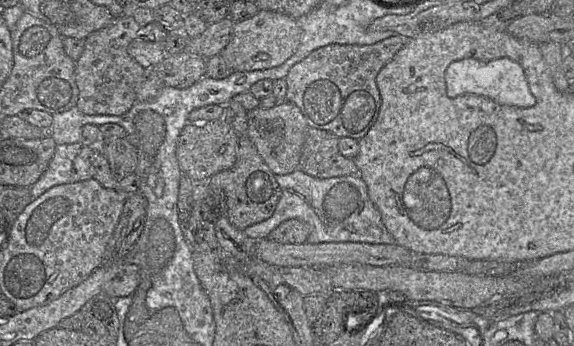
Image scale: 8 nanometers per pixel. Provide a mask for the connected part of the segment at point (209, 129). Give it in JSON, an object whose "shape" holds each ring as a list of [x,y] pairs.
{"shape":[[[222,119],[188,123],[182,130],[176,149],[179,168],[194,182],[207,182],[213,175],[232,168],[237,159],[240,136]]]}

